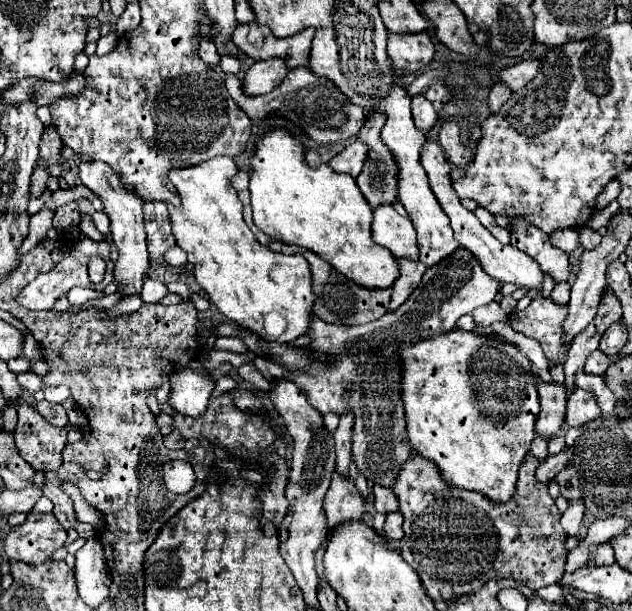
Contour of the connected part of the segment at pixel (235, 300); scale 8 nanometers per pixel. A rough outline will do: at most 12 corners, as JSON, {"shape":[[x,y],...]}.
{"shape":[[227,155],[171,169],[167,203],[197,283],[231,323],[291,343],[309,263],[255,239]]}

